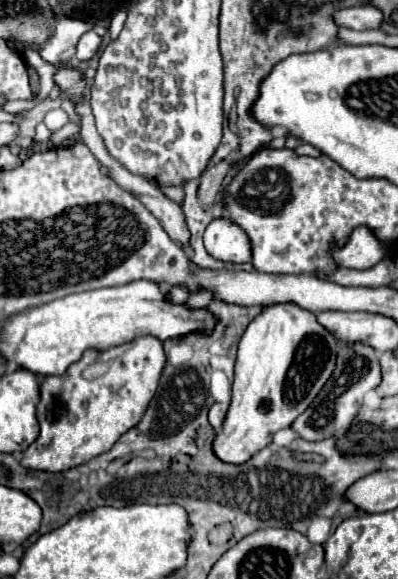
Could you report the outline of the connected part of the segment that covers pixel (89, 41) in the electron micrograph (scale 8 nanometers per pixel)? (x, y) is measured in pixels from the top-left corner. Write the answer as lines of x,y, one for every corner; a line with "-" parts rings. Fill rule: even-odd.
89,30
89,32
87,32
87,34
83,34
83,38
79,40
75,58
77,58
79,62
87,62
87,60
91,60
91,58
97,54
99,44
101,44
101,38
99,38
93,30

